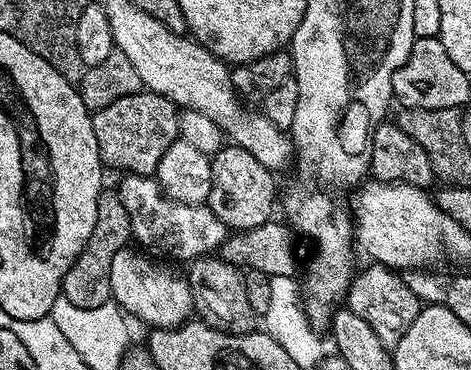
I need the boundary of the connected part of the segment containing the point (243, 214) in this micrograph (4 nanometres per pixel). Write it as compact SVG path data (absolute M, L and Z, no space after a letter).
M224 144L219 153L211 157L213 187L209 191L206 204L211 206L213 215L227 225L228 230L242 231L261 227L272 220L275 209L275 177L258 159L253 159L249 151L240 145Z

